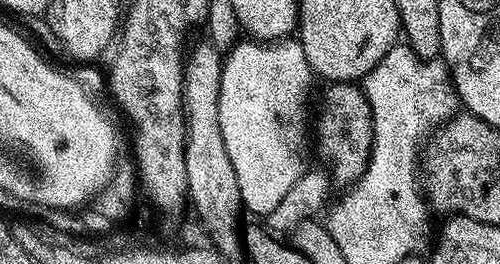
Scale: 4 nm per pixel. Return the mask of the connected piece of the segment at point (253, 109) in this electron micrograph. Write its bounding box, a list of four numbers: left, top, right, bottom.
[221,39,313,215]

